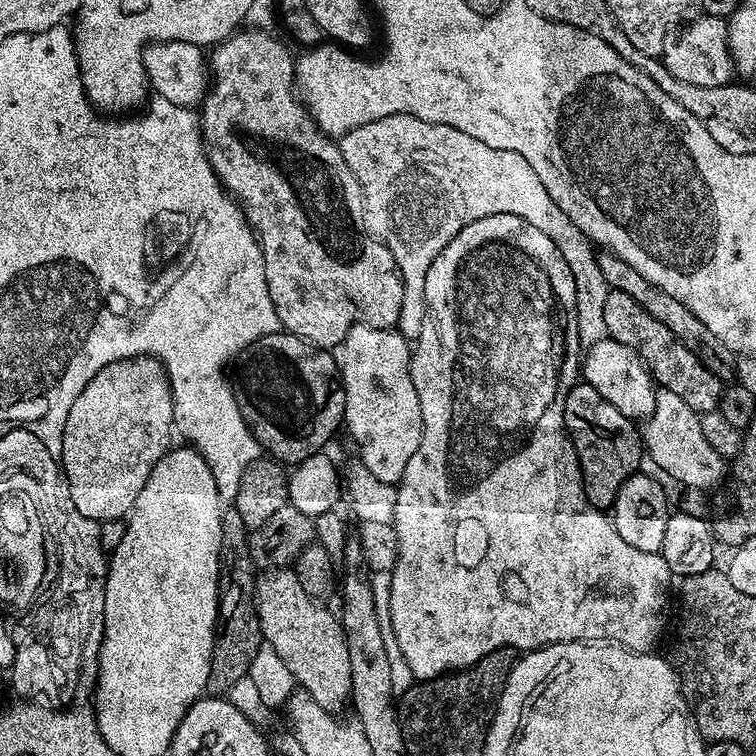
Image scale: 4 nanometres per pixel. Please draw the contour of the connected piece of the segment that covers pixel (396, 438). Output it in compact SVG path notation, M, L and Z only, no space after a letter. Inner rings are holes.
M354 324L339 349L338 361L346 394L344 424L360 451L359 463L364 464L374 478L393 486L399 485L406 462L410 462L414 450L418 450L418 442L422 442L422 406L418 406L418 390L414 390L414 378L410 374L410 341L396 328Z

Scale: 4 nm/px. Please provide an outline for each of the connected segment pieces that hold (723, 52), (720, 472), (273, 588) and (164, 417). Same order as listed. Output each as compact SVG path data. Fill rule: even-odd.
M701 14L695 20L673 31L664 43L662 62L674 78L690 86L718 88L734 80L734 65L728 49L728 21L722 16Z
M667 390L657 391L654 410L642 424L642 444L647 459L658 462L658 466L662 466L662 470L666 470L666 474L670 474L685 489L712 488L720 479L720 483L725 479L725 457L720 456L710 442L706 442L700 416L690 410L678 394L670 394Z
M291 567L269 568L261 571L256 578L255 597L263 643L272 646L277 652L277 656L286 662L286 667L293 675L295 683L303 691L308 692L328 712L339 713L339 708L343 704L349 703L352 695L352 683L350 682L350 650L346 646L344 628L340 625L337 613L335 611L327 612L324 609L327 607L321 601L310 598L310 594L306 594L306 590L302 590L296 573Z
M133 356L94 374L86 390L74 398L70 414L66 414L62 450L58 454L58 464L66 468L66 495L72 499L75 514L99 522L127 517L150 478L150 470L173 447L172 436L172 387L159 360L152 356Z

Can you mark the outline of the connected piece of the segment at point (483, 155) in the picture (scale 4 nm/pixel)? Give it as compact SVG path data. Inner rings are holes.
M394 114L386 118L378 118L374 122L366 122L366 126L358 126L339 137L338 143L346 166L350 166L354 178L358 178L358 186L362 186L364 191L364 227L375 240L381 240L385 244L390 250L390 254L394 254L396 264L400 268L400 276L404 280L405 297L411 298L415 292L416 295L423 293L424 279L434 262L434 258L438 258L438 254L442 254L444 247L463 228L470 226L470 222L474 222L478 218L490 218L490 214L514 214L518 218L530 222L530 226L538 226L538 230L542 230L542 234L546 234L550 238L550 242L554 242L554 246L558 246L562 258L566 258L566 266L570 266L570 274L574 274L574 282L576 283L576 309L578 310L578 322L580 323L578 334L580 335L581 345L591 346L594 342L605 339L606 318L602 318L602 309L606 307L606 294L610 289L596 261L597 249L592 241L582 234L582 230L578 230L578 226L574 226L574 222L570 222L570 218L566 218L566 214L562 214L558 202L554 202L550 198L550 194L546 194L546 186L542 186L542 178L538 178L538 174L534 174L530 162L526 162L526 158L522 158L522 154L518 154L514 150L494 150L494 146L486 146L486 142L478 142L478 138L470 138L470 134L462 134L462 130L454 130L454 126L422 122L422 118L414 118L410 114Z

